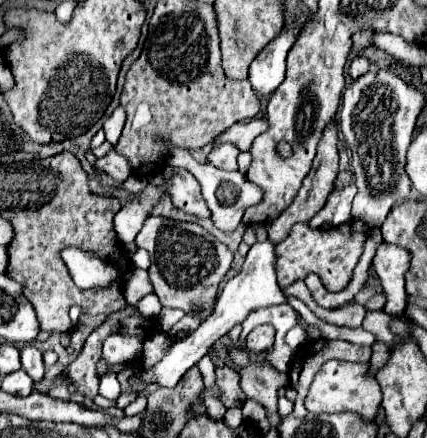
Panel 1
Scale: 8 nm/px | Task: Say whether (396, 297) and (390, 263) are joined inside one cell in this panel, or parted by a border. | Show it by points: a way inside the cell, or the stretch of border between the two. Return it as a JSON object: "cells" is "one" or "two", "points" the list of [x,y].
{"cells":"one","points":[[392,280]]}

